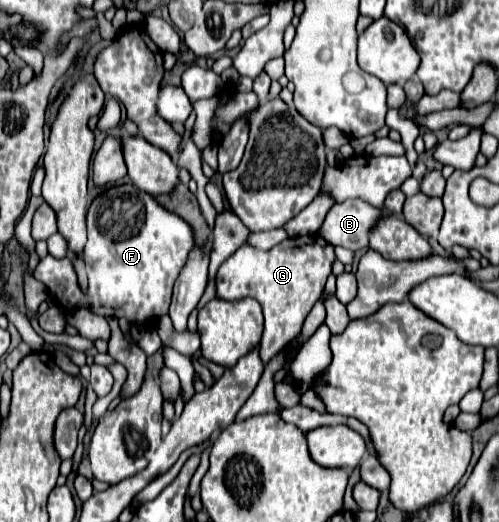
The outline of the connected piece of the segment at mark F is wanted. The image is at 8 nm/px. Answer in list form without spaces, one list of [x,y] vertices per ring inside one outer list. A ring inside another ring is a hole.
[[[132,183],[104,189],[92,201],[86,215],[86,223],[88,223],[88,241],[84,247],[84,259],[86,259],[86,271],[88,271],[88,291],[80,291],[74,265],[68,257],[56,259],[48,253],[36,265],[34,277],[46,285],[48,293],[52,293],[50,299],[66,311],[88,309],[90,313],[102,315],[102,317],[126,317],[132,323],[152,323],[160,315],[166,315],[172,299],[174,281],[184,269],[190,257],[190,251],[198,247],[194,241],[194,229],[180,215],[164,209],[152,195],[140,191]]]

